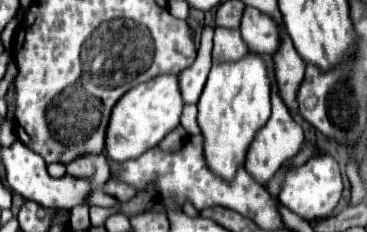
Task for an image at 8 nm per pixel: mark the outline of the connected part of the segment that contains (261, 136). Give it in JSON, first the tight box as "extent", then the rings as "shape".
{"extent":[245,92,305,184],"shape":[[[277,92],[271,94],[271,102],[273,102],[273,112],[269,122],[255,134],[253,144],[249,146],[247,158],[245,158],[245,168],[249,174],[253,174],[253,178],[259,184],[267,184],[269,178],[283,166],[285,160],[289,160],[291,156],[295,156],[303,144],[305,144],[305,136],[303,136],[303,128],[301,124],[291,116],[289,108],[285,106],[285,102],[281,100],[281,96]]]}

